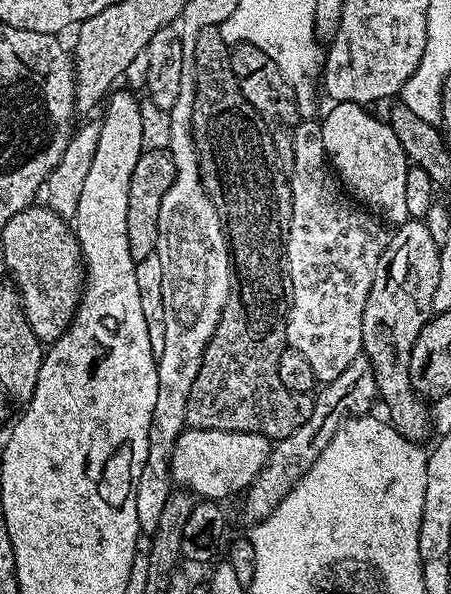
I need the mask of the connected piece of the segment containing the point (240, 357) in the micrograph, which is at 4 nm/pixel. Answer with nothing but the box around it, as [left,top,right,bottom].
[186,25,314,443]

